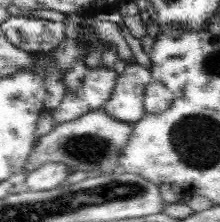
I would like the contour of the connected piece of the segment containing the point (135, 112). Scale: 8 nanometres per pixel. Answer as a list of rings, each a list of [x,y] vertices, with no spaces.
[[[138,64],[126,68],[116,78],[111,98],[104,104],[104,110],[117,121],[136,124],[145,117],[144,89],[151,81],[148,69]]]

